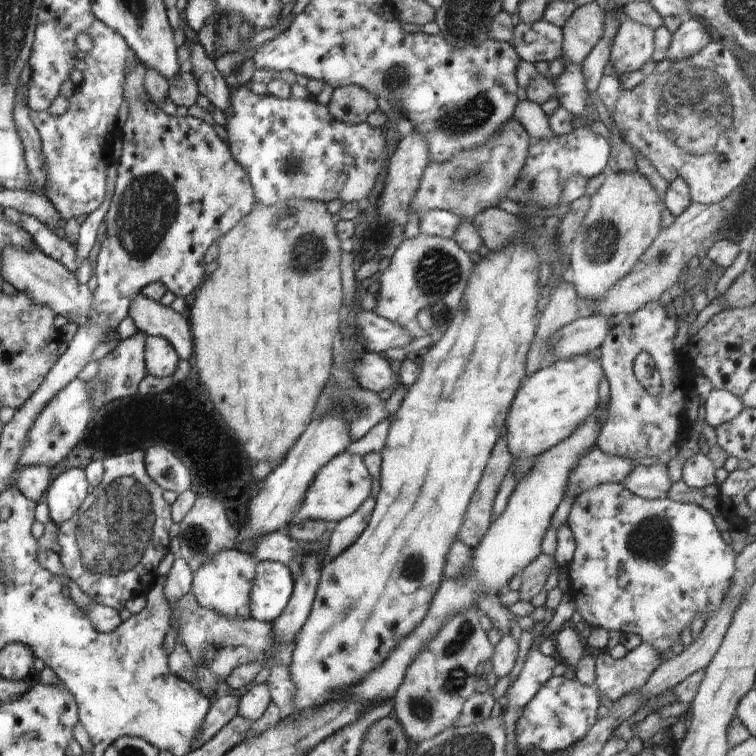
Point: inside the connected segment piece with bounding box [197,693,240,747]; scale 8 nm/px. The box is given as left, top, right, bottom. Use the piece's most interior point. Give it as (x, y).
(224, 708)

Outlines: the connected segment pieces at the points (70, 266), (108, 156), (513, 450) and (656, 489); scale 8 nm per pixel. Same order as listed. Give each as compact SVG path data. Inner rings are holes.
M22 214L21 227L31 233L40 251L55 261L60 261L69 271L77 270L75 249L67 240L58 238L36 217Z
M96 19L88 29L88 35L92 38L94 46L87 52L84 62L86 69L82 72L81 83L76 86L69 100L69 107L62 116L52 116L48 111L32 111L30 118L38 131L42 152L45 158L44 164L47 170L47 183L45 194L49 201L56 207L61 217L67 221L78 216L88 216L96 210L104 200L106 194L106 170L114 163L112 146L114 138L120 136L120 128L117 123L118 108L125 99L123 86L126 75L135 64L135 52L126 44L120 33L112 30L103 22Z
M582 355L567 361L556 361L548 366L542 366L527 380L524 380L511 402L503 430L503 436L513 460L539 457L550 447L554 447L555 444L573 435L576 428L586 419L594 418L594 412L597 412L597 404L599 403L598 383L604 370L599 358L594 361L591 361L590 358L589 355Z
M666 460L642 462L635 465L622 484L632 493L645 499L666 499L672 486Z

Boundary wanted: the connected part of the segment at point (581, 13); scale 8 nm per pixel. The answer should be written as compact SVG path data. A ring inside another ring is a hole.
M596 2L576 7L562 27L564 59L580 65L601 39L606 19Z

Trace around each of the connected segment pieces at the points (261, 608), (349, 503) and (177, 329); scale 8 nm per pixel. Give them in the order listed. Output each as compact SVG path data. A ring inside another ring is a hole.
M260 561L255 569L249 604L251 617L272 623L288 604L295 585L294 575L278 561Z
M346 451L341 452L317 472L314 483L308 487L299 504L299 510L295 510L289 524L297 523L299 525L304 521L314 519L337 523L354 514L358 507L370 497L371 484L372 478L365 467L363 457L352 455Z
M140 292L131 300L127 316L144 335L161 336L170 342L180 359L189 360L193 355L191 324L188 318L171 307L163 306Z

